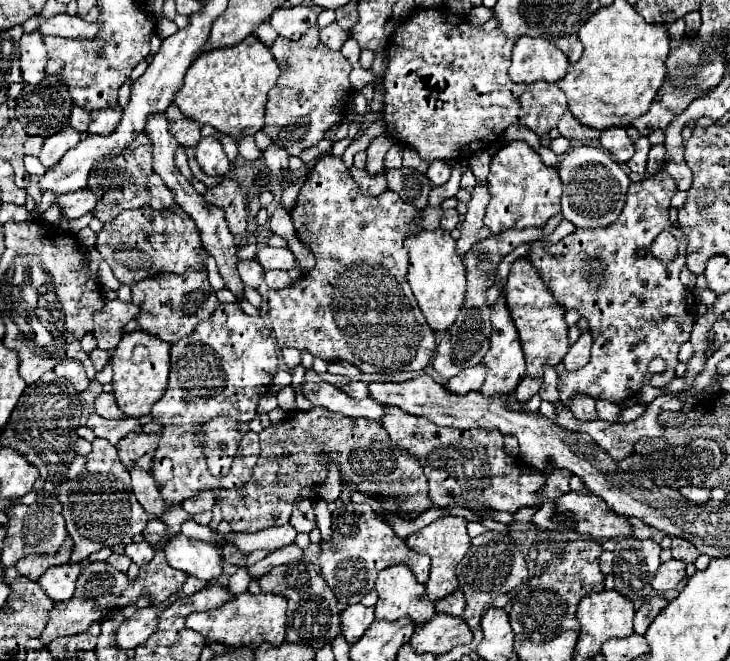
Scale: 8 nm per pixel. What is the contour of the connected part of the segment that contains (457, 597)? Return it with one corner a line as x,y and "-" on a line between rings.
455,591
455,593
451,593
449,597
437,601
437,603
435,603
435,611
437,611
437,613
447,613
447,615
461,617
463,611
465,611
463,593
461,593
461,591

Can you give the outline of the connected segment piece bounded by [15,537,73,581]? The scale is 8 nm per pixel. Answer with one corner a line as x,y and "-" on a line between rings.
67,537
67,545
61,547
61,551
57,551
55,555
31,555
31,557
21,559
15,567
17,567
17,571
19,571
21,575
25,575
27,579
37,581
39,575
43,575
49,567
69,563
71,551
73,551
73,543
71,543
71,539

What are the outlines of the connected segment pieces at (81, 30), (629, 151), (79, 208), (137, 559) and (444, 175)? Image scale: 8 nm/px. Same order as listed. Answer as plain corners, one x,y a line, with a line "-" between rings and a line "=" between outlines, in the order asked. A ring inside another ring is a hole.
67,13
55,15
49,19
43,19
39,23
39,33
41,35
57,35
57,37
95,37
99,31
97,23
85,23
81,17
71,17
=
611,127
603,131
599,141
603,149
607,149
619,163
627,163
633,157
633,141
627,137
627,131
623,127
=
89,189
75,191
69,197
57,197
57,199
59,199
59,207
67,219
77,219
87,213
93,213
93,209
97,205
97,197
=
141,541
141,543
129,543
129,545
125,545
125,555
133,563
137,563
137,565
147,565
153,559
155,551
153,551
153,547
149,543
=
435,161
427,169
427,177
431,179
433,185
443,185
449,179
449,163
447,161

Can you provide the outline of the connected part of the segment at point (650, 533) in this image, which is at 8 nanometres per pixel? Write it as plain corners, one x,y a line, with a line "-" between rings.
631,517
631,519
627,519
627,521
635,527
635,535
631,535
631,537
635,537
635,539
653,539
653,541
661,543
661,539
665,537
665,533
663,533
663,531
659,531
659,529
655,529
655,527
645,525
641,519

